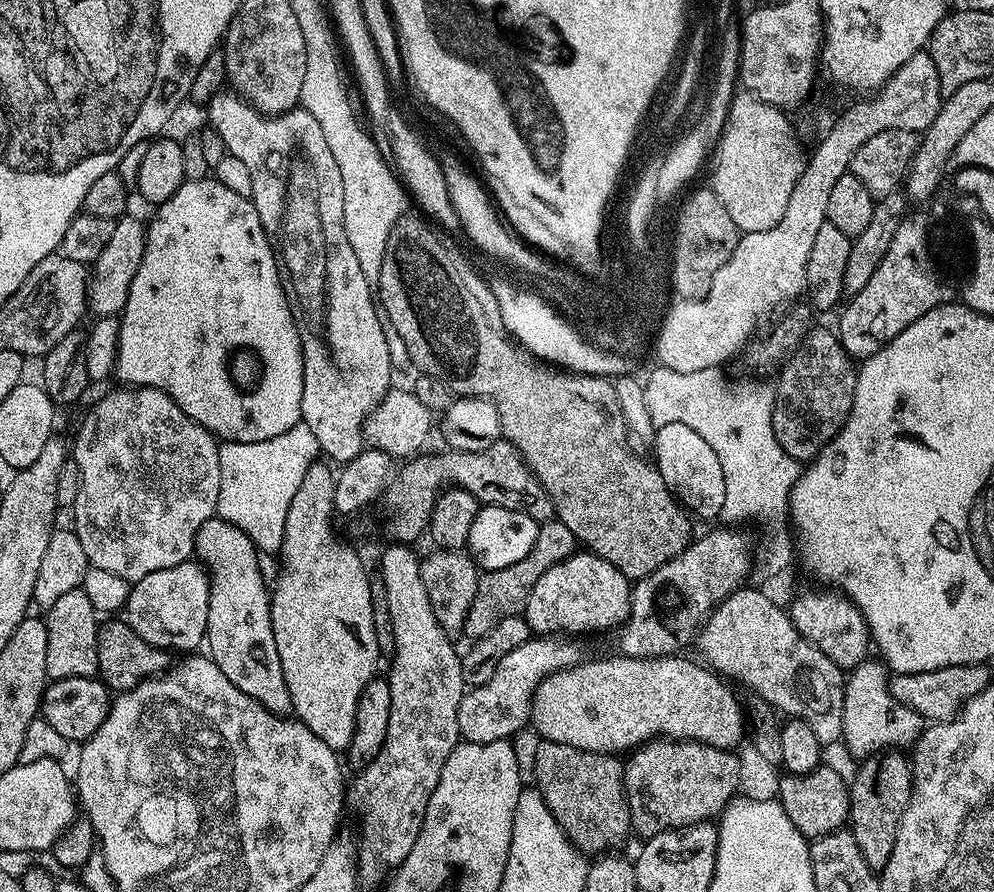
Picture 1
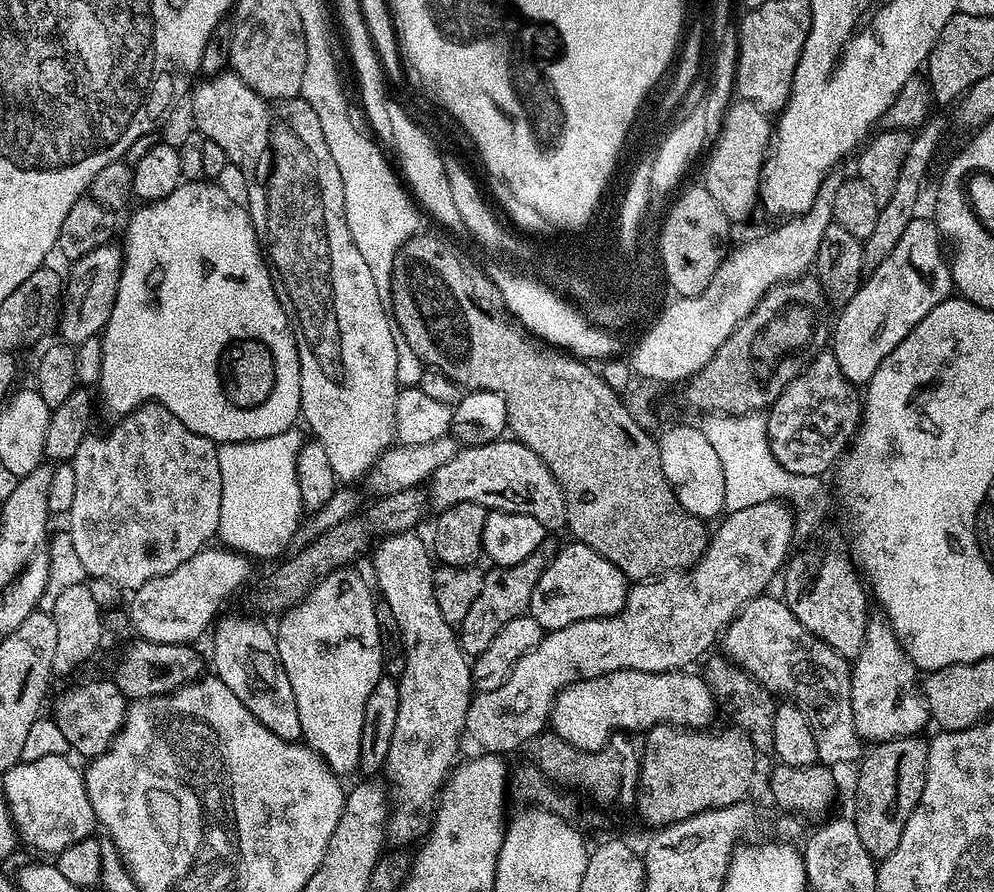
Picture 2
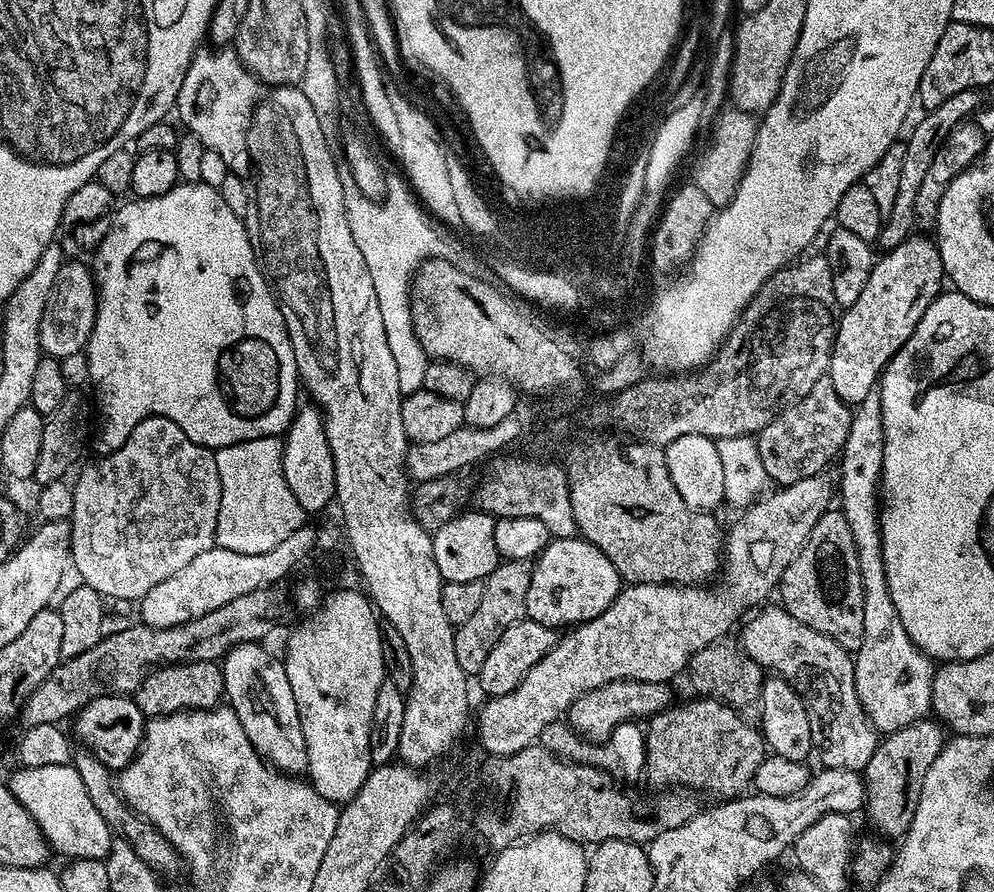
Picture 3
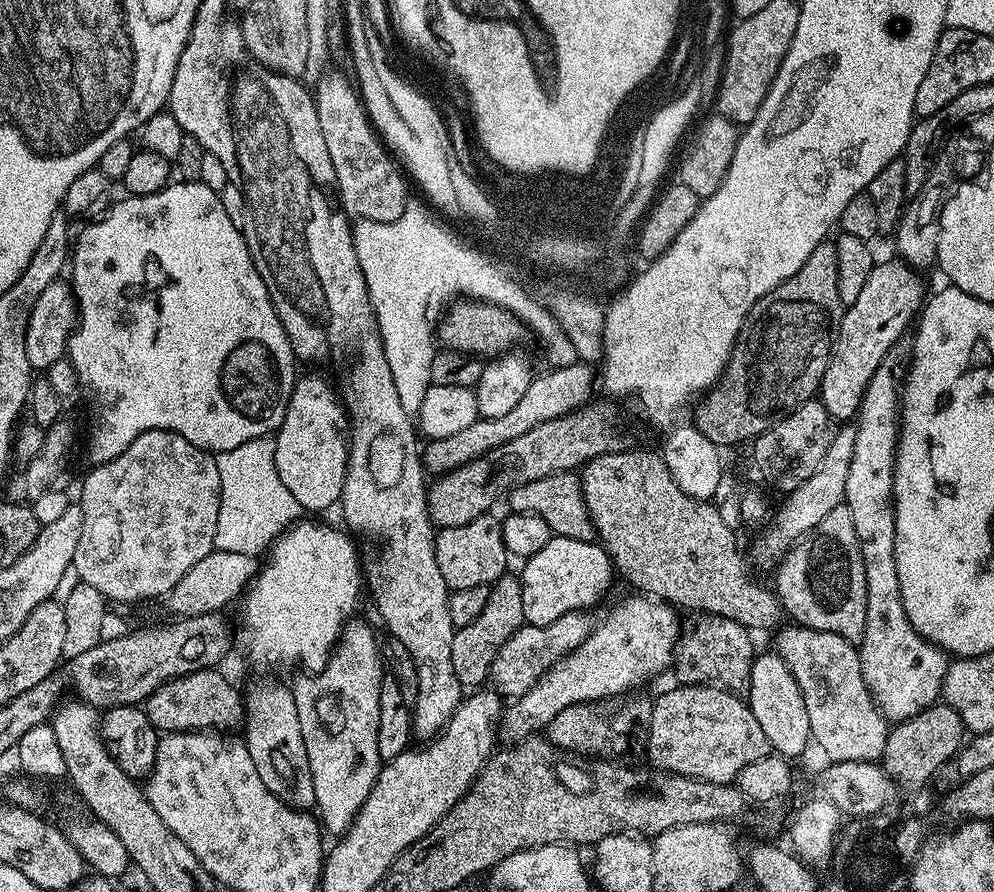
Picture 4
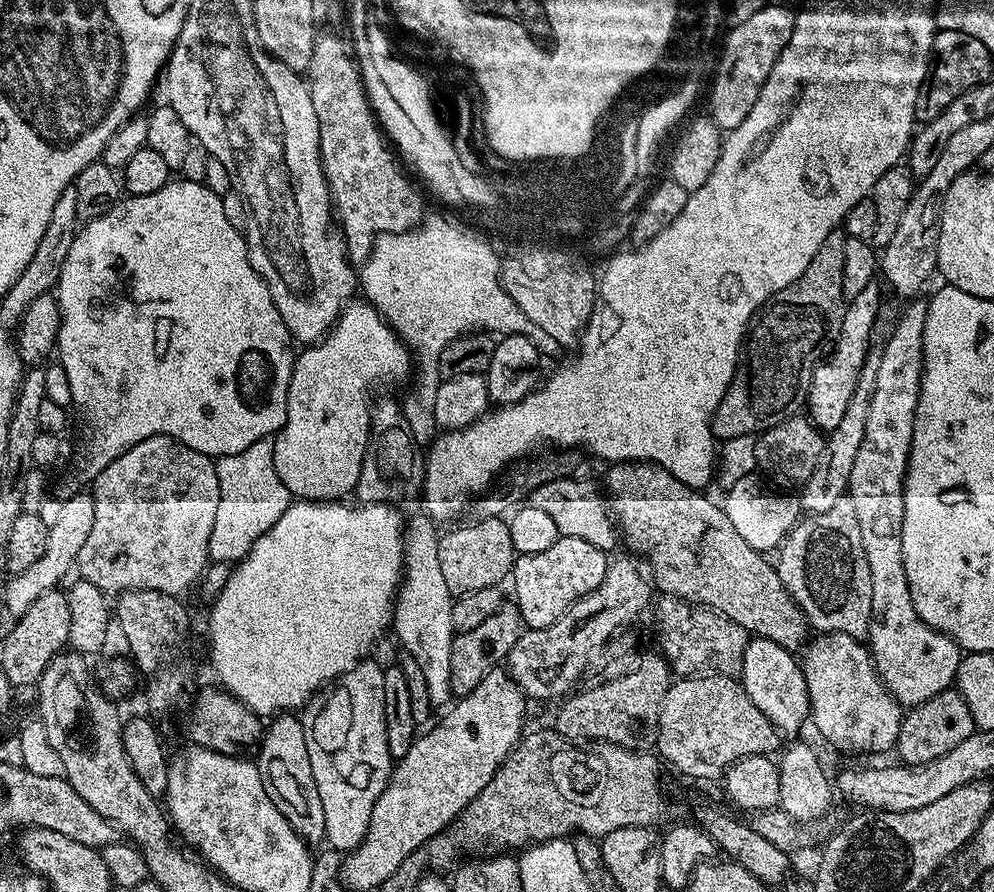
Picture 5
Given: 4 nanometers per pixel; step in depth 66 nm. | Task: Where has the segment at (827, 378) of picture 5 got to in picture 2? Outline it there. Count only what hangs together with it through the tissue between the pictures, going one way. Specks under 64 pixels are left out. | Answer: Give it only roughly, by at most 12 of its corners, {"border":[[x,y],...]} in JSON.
{"border":[[914,218],[831,325],[842,374],[867,386],[953,295],[932,218]]}

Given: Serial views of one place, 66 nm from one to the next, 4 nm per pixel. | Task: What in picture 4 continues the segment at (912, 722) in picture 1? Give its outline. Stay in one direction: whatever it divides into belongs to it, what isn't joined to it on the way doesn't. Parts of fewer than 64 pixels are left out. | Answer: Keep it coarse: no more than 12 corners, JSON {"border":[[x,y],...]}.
{"border":[[901,342],[854,420],[844,503],[866,566],[862,678],[889,722],[944,691],[894,562]]}

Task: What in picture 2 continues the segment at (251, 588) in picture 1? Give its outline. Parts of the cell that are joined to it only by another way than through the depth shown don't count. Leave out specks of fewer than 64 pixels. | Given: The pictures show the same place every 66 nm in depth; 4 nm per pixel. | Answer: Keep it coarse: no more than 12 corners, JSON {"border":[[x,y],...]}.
{"border":[[221,615],[215,675],[269,725],[294,690],[263,619]]}

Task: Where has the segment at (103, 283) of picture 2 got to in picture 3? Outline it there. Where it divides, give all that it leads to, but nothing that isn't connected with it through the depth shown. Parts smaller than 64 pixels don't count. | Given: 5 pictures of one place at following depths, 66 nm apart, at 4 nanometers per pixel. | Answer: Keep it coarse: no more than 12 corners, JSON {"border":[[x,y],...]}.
{"border":[[91,267],[58,270],[40,323],[40,351],[83,353],[96,321]]}

